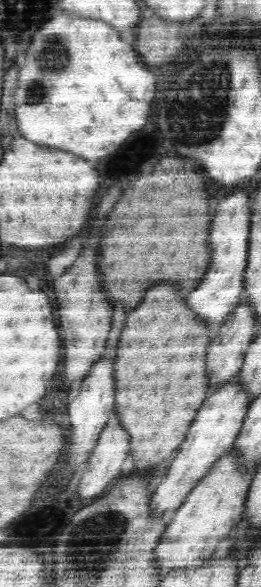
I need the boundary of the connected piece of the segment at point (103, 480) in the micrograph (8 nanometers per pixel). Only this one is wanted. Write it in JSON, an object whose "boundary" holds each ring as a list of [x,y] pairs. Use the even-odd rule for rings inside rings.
{"boundary":[[[112,418],[106,424],[94,452],[90,454],[90,466],[86,466],[78,484],[78,496],[82,500],[100,496],[108,488],[108,484],[120,474],[120,468],[130,450],[128,438],[130,436],[122,430],[118,418]]]}

